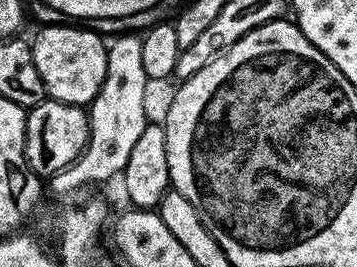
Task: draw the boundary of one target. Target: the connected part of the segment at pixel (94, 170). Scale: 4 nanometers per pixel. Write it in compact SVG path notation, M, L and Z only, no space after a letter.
M135 33L125 34L122 38L110 41L107 46L107 76L103 88L95 96L95 100L88 107L89 112L89 145L85 151L76 158L70 166L62 170L60 174L52 175L53 190L57 194L69 194L72 190L81 190L88 182L105 182L108 178L115 179L125 169L130 159L131 150L139 141L147 125L145 119L145 85L147 79L143 72L143 52L141 51L141 39Z

